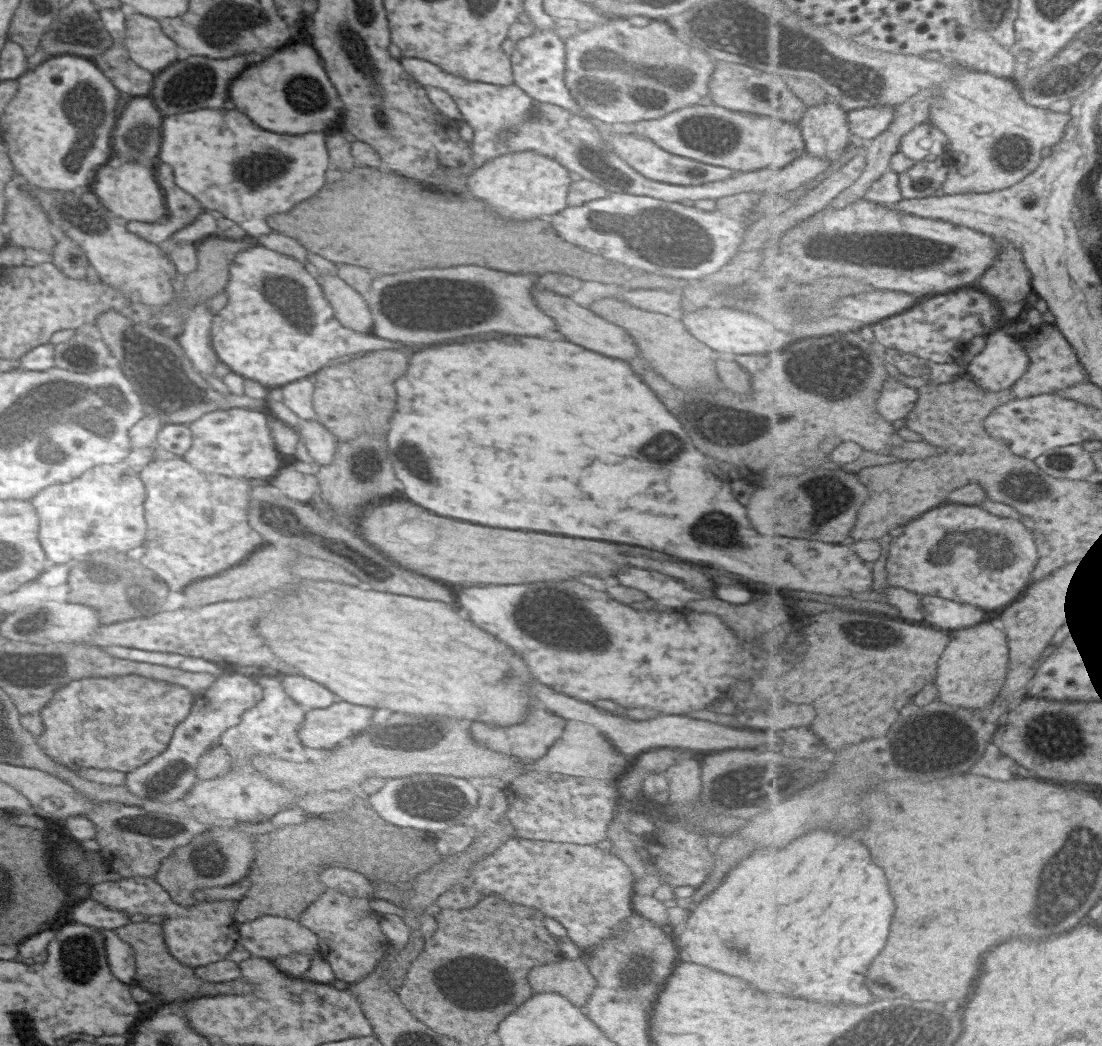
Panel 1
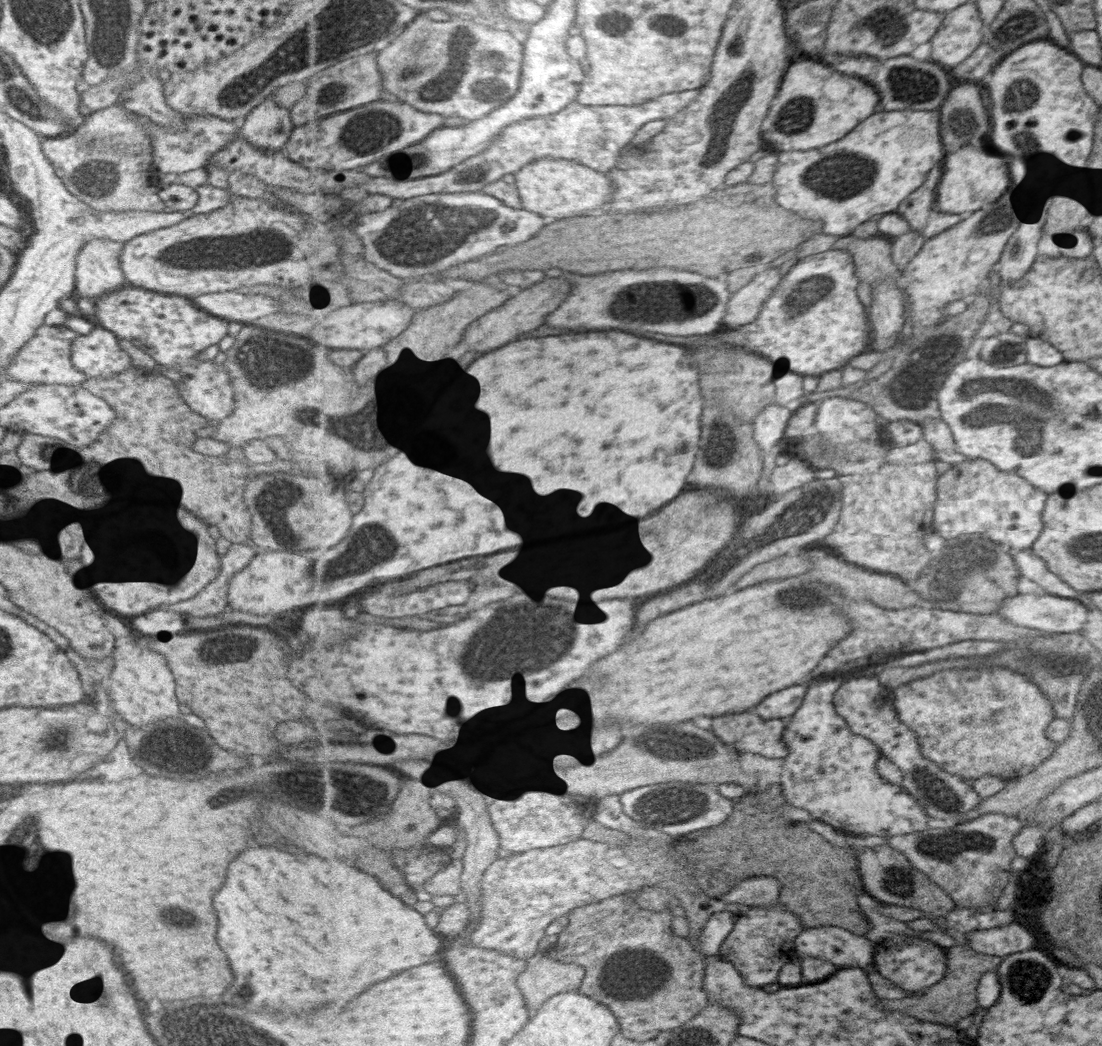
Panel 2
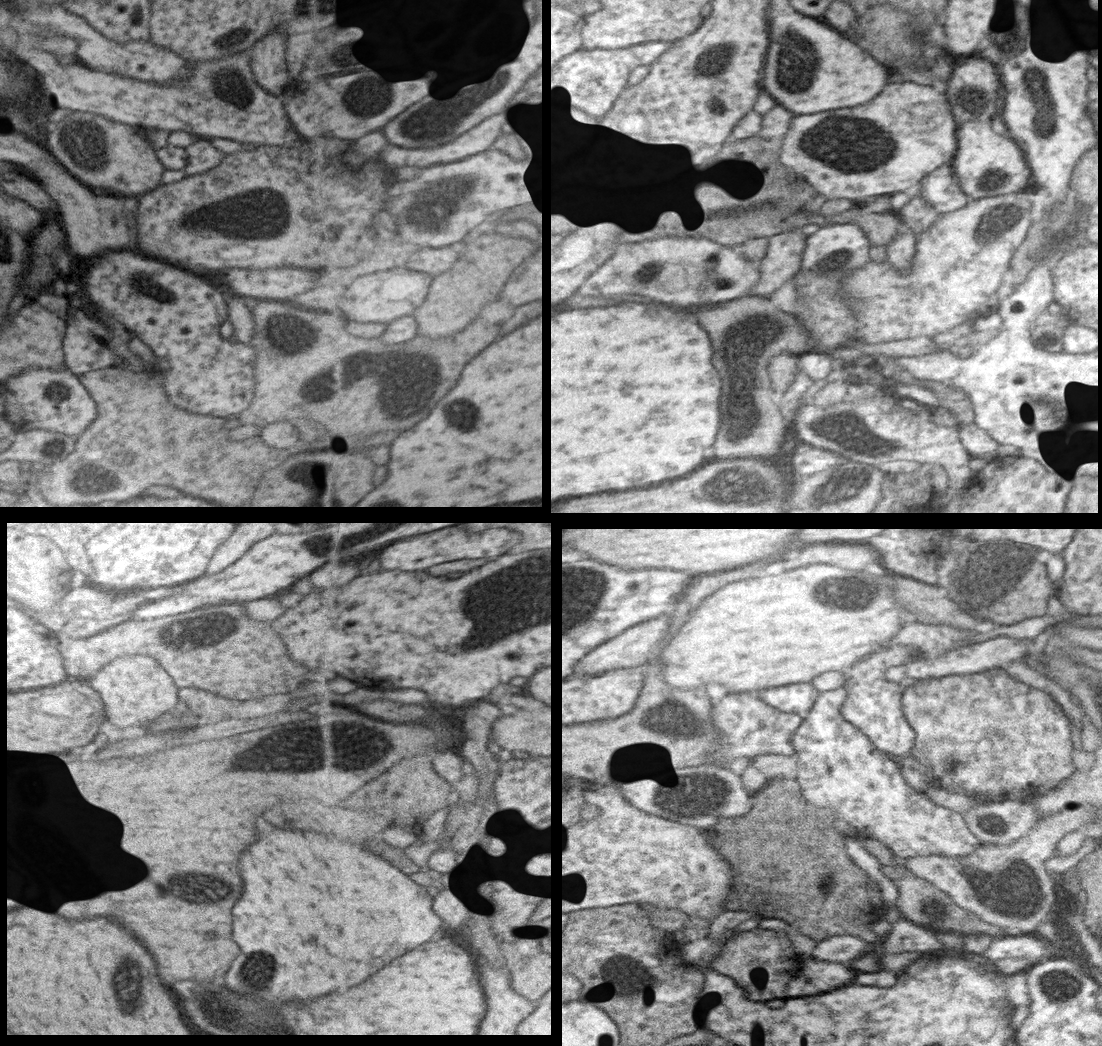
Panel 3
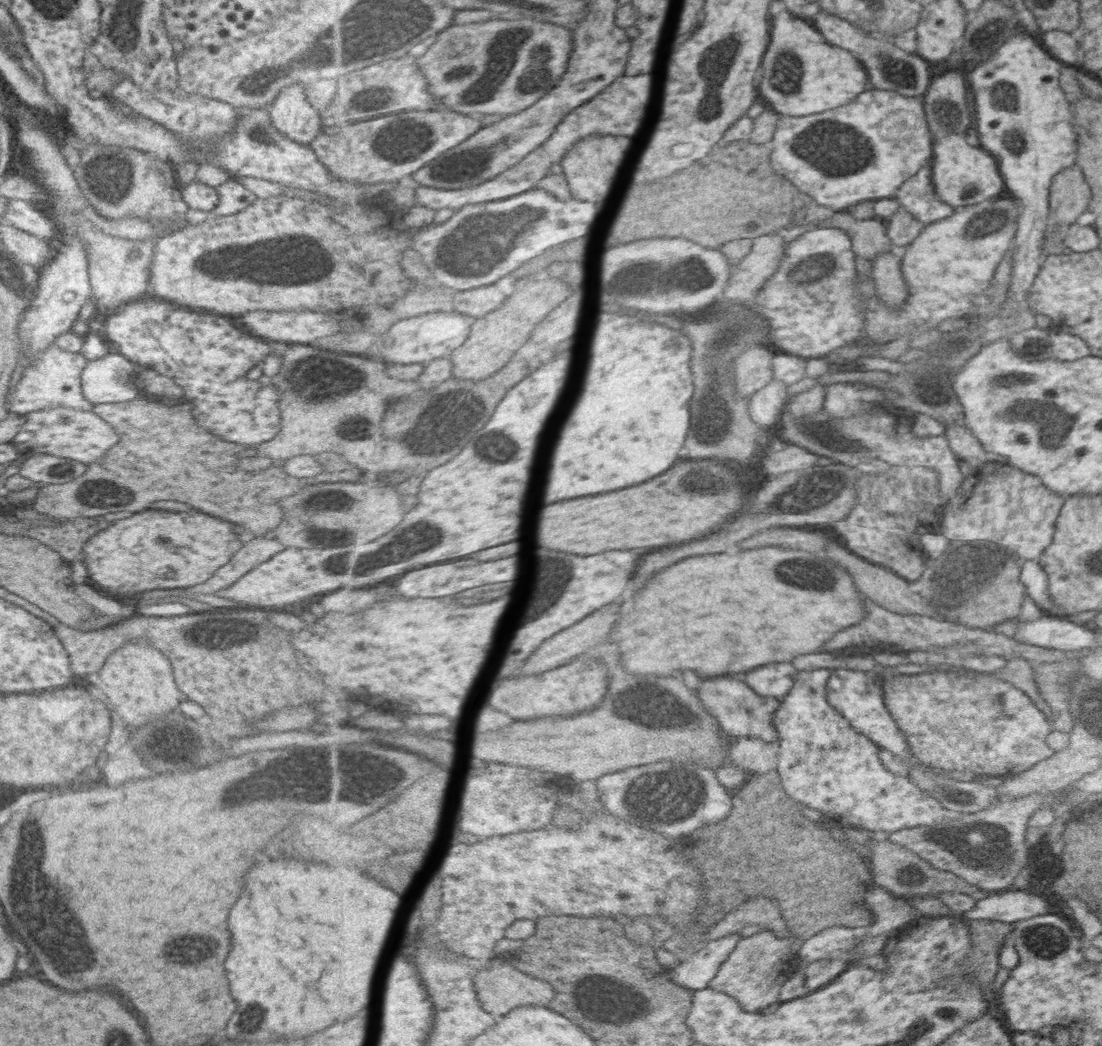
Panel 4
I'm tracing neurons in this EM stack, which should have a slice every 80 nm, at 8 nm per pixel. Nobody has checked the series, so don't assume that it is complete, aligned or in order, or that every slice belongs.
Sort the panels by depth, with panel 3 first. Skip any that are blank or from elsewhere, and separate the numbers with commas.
3, 4, 2, 1

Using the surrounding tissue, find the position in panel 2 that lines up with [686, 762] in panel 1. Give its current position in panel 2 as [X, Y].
[408, 777]

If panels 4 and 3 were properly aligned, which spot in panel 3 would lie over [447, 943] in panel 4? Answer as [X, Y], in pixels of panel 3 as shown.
[490, 931]

